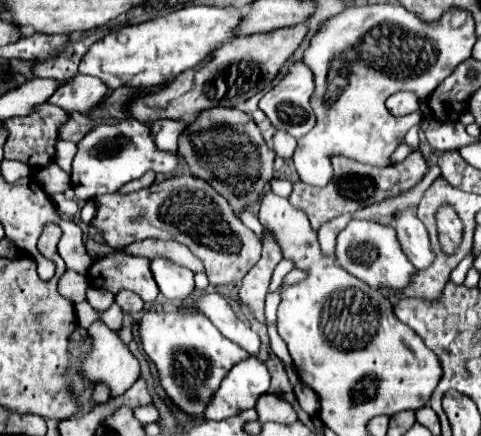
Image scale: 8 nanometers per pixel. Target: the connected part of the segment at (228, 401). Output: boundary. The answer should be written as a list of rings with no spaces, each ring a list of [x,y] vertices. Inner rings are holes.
[[[256,356],[242,360],[228,372],[220,388],[214,392],[204,418],[224,420],[236,416],[242,410],[254,408],[256,400],[270,390],[270,372]]]

